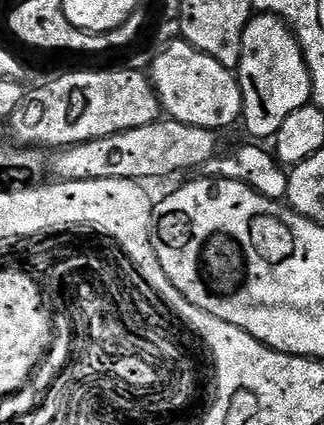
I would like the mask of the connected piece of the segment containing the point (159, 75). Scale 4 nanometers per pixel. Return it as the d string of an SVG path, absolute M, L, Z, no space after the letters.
M182 38L170 41L155 54L157 56L153 55L150 60L150 79L161 109L171 119L186 126L202 126L214 133L241 123L244 114L242 90L233 69L222 66L222 62L210 58L210 54L202 54L202 50L190 46Z

